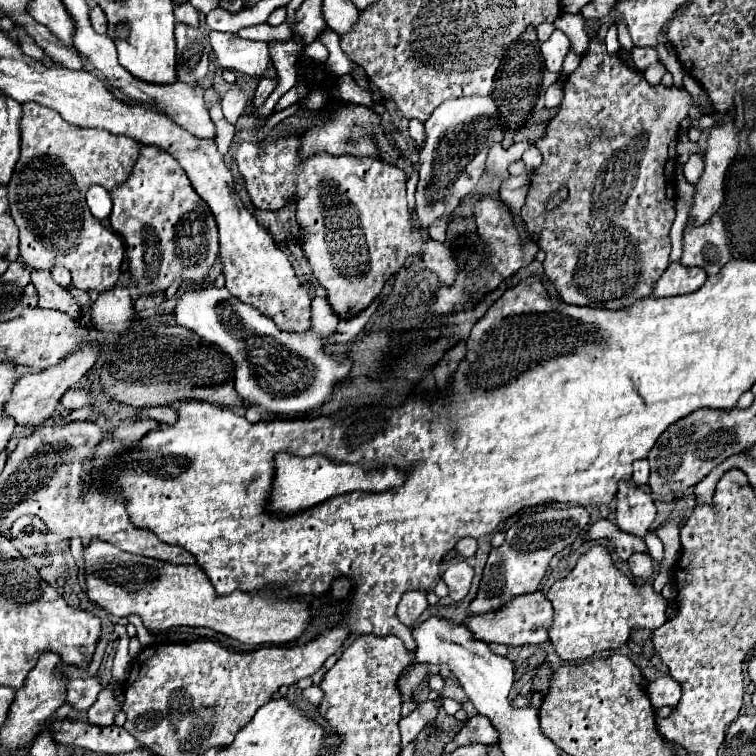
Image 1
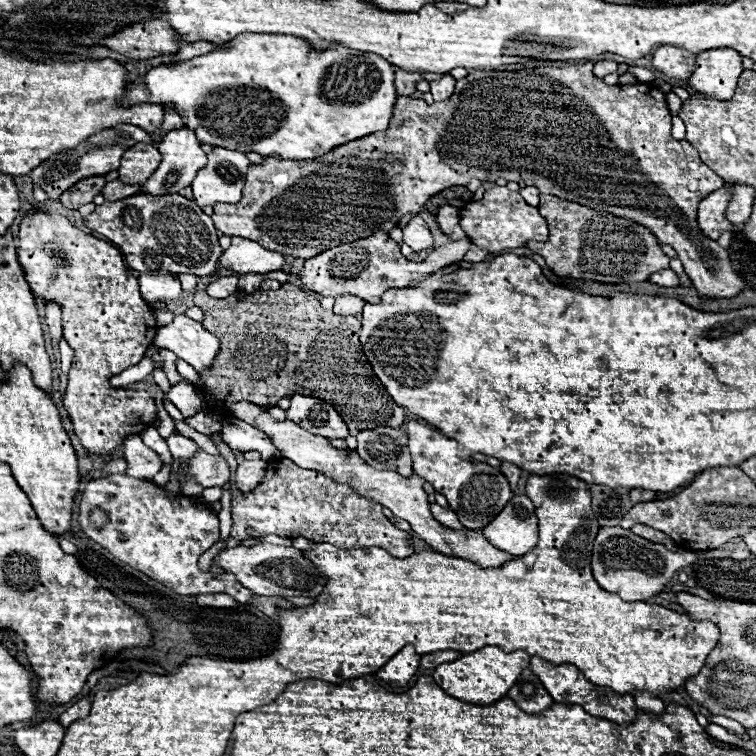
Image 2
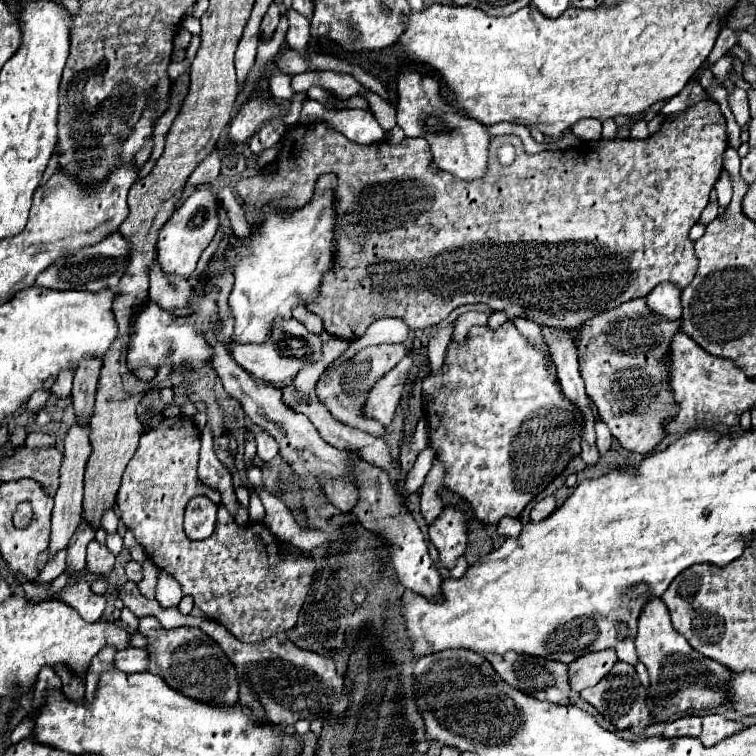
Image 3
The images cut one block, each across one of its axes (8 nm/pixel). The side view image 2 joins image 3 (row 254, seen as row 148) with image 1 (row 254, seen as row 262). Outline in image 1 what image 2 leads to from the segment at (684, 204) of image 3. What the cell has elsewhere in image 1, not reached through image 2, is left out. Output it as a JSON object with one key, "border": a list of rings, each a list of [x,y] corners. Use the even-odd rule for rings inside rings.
{"border":[[[718,214],[702,226],[686,226],[684,254],[680,260],[684,266],[698,266],[704,268],[708,276],[714,276],[730,262],[730,258],[726,226]]]}

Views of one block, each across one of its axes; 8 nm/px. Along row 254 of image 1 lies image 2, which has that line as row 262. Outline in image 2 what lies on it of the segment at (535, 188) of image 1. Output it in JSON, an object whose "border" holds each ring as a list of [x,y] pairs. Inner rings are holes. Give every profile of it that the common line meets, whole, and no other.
{"border":[[[540,194],[540,214],[548,220],[548,242],[530,242],[528,248],[546,260],[546,266],[558,276],[572,276],[604,284],[644,282],[654,270],[668,268],[670,258],[660,250],[658,240],[646,226],[616,218],[610,212],[586,208],[576,202],[566,202],[548,194]]]}

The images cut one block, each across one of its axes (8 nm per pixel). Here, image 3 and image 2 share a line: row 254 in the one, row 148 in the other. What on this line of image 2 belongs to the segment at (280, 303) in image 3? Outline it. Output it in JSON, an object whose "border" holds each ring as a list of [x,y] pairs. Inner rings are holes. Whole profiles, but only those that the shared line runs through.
{"border":[[[240,34],[234,38],[234,42],[226,42],[226,46],[218,46],[212,54],[192,58],[190,62],[170,62],[156,66],[146,72],[142,82],[132,82],[126,88],[126,94],[120,98],[120,106],[134,106],[134,104],[160,104],[164,110],[168,106],[174,106],[174,110],[182,116],[184,126],[190,126],[190,130],[198,130],[198,140],[202,144],[212,144],[212,146],[222,146],[228,150],[242,150],[242,152],[258,152],[262,156],[278,156],[282,160],[312,160],[318,156],[324,156],[336,146],[342,146],[346,142],[364,138],[374,132],[382,132],[388,128],[388,120],[392,118],[392,106],[396,102],[396,92],[394,92],[394,66],[388,64],[384,58],[378,58],[378,54],[360,54],[358,50],[342,48],[334,44],[332,48],[324,52],[316,52],[310,48],[308,42],[302,38],[294,36],[282,36],[282,34]]]}

